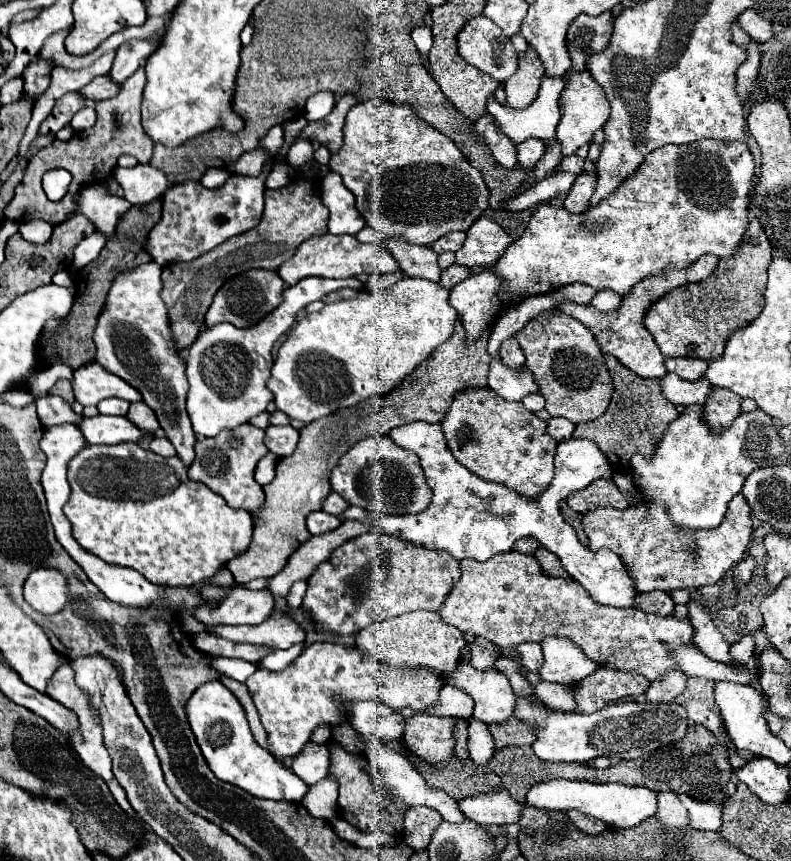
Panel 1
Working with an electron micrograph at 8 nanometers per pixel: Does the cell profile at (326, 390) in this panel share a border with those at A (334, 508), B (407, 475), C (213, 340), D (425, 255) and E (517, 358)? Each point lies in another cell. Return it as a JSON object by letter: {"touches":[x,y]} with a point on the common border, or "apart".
{"A":"apart","B":"apart","C":{"touches":[268,379]},"D":{"touches":[422,278]},"E":"apart"}

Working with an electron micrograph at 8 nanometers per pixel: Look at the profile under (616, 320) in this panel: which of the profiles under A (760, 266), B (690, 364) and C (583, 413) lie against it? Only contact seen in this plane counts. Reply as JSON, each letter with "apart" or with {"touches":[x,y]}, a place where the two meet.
{"A":{"touches":[666,293]},"B":{"touches":[665,366]},"C":{"touches":[583,325]}}

